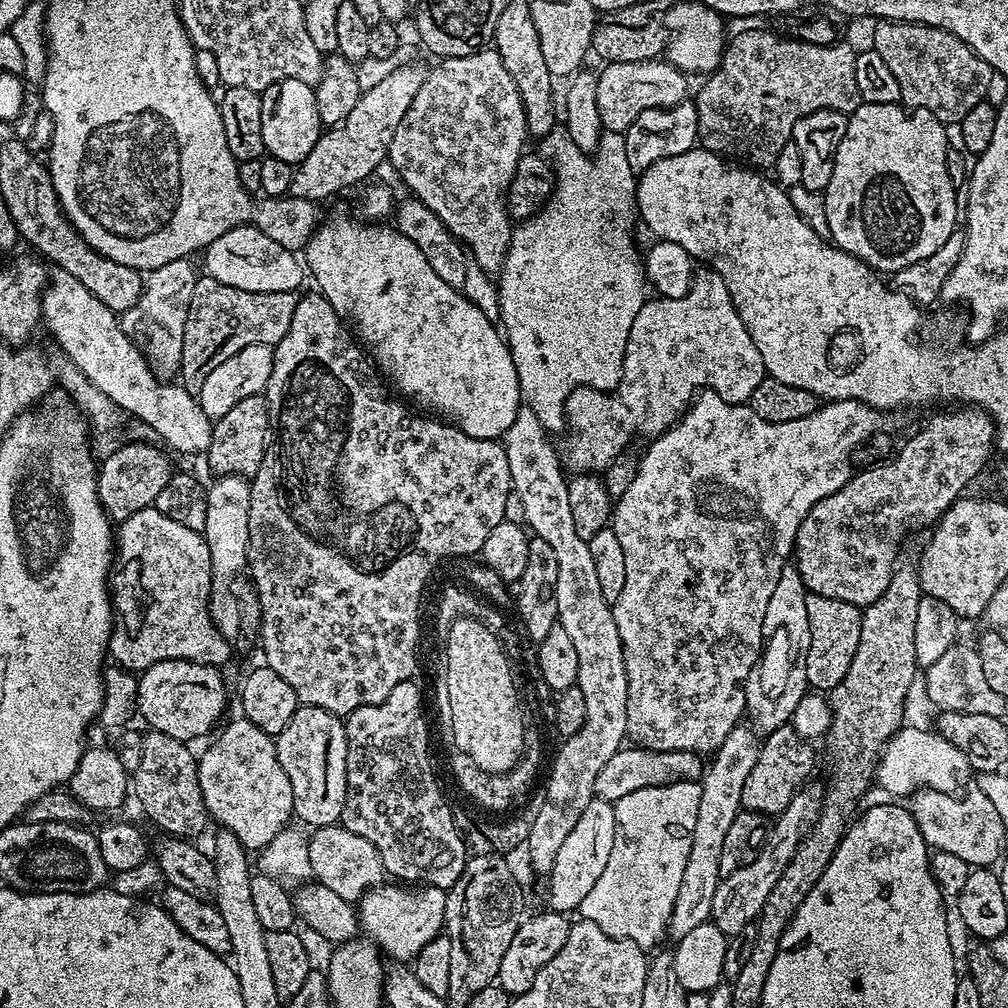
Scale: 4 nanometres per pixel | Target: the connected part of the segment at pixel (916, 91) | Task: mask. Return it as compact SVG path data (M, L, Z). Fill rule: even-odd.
M880 20L877 28L872 32L870 39L871 51L881 56L882 62L890 66L894 78L898 78L898 90L900 99L909 109L921 108L934 118L938 118L940 123L947 125L950 123L960 123L974 106L985 103L987 86L989 85L992 68L962 38L950 34L941 28L926 26L925 24L911 24L905 20Z

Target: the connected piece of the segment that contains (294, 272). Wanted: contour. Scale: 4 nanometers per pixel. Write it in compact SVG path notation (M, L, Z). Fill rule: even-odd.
M240 224L226 230L222 238L214 238L203 249L203 271L210 278L222 282L222 286L234 286L234 290L251 292L296 292L299 284L306 280L306 268L297 253L278 246L274 238L266 238L262 230L251 224Z

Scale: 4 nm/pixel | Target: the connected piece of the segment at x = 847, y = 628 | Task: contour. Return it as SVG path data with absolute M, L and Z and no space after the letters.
M808 595L806 615L810 617L810 654L806 654L806 678L809 689L817 688L828 694L846 678L846 670L850 670L850 662L854 662L854 650L858 650L860 613L861 609L850 602Z

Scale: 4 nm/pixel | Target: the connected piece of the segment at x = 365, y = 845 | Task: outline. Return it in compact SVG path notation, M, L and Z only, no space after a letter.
M340 824L315 829L308 836L308 849L315 883L326 886L326 890L334 890L338 898L359 902L371 888L379 888L385 883L386 873L378 850L374 850L366 838L358 838L358 834L346 830Z

